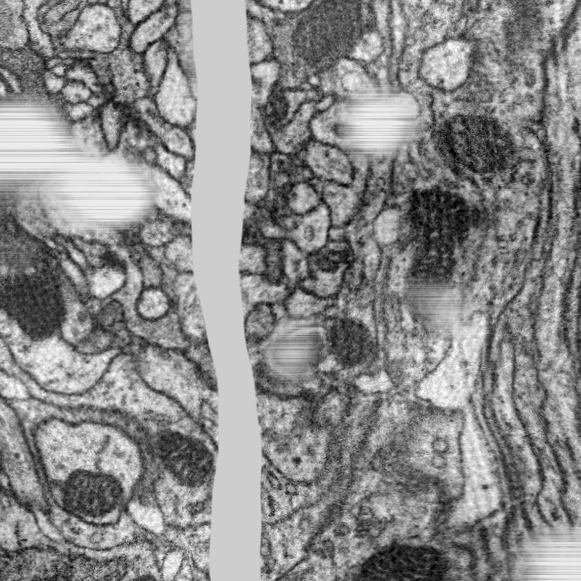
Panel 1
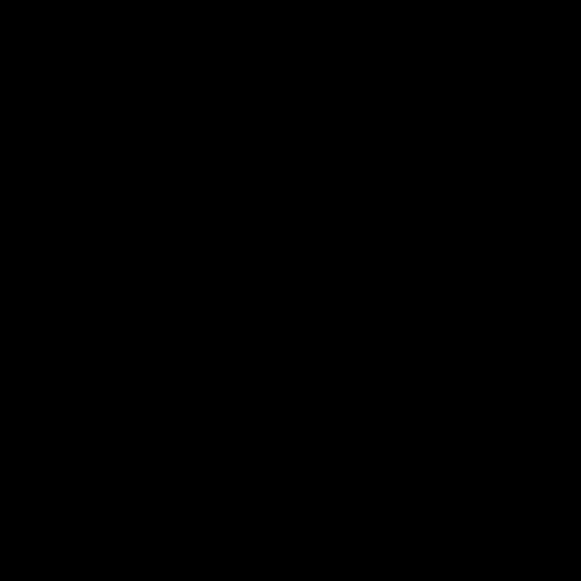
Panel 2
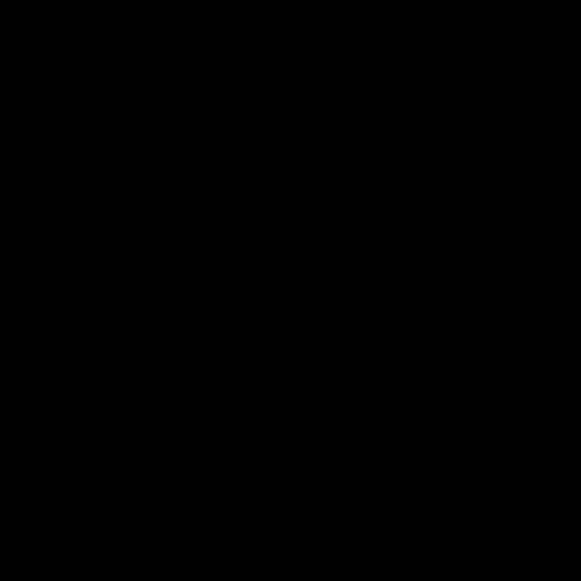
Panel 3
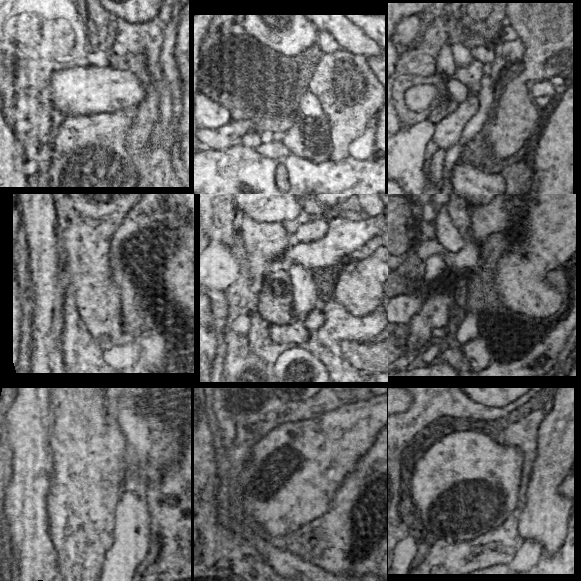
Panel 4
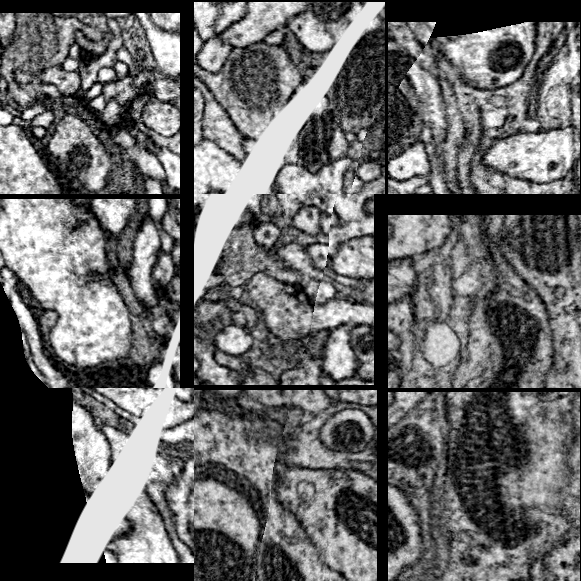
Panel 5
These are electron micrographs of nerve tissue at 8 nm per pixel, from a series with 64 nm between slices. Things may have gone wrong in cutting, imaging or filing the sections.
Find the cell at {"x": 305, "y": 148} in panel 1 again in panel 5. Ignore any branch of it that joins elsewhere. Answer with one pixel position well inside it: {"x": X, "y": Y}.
{"x": 365, "y": 257}

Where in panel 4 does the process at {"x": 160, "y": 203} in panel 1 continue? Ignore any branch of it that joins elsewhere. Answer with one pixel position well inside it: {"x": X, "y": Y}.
{"x": 345, "y": 236}

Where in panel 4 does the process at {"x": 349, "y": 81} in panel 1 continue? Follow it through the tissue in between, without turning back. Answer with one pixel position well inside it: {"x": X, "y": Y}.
{"x": 226, "y": 138}

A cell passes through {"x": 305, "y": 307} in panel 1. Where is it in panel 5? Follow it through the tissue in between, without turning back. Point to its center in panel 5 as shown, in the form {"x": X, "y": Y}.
{"x": 369, "y": 396}

